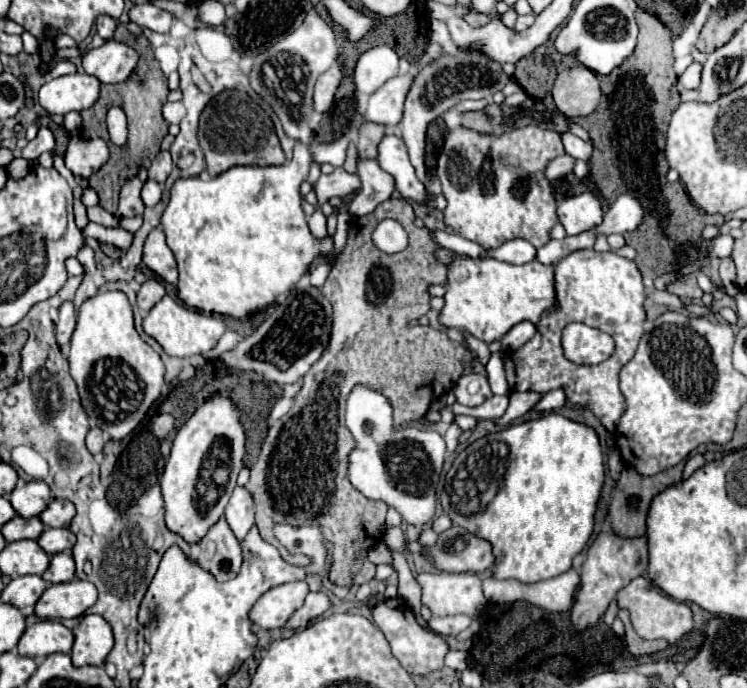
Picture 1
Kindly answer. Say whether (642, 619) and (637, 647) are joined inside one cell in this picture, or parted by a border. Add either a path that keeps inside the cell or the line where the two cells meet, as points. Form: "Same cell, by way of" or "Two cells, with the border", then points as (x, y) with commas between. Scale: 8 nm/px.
Two cells, with the border (621, 607), (629, 610), (632, 626), (639, 637), (646, 640), (666, 639), (669, 644)

